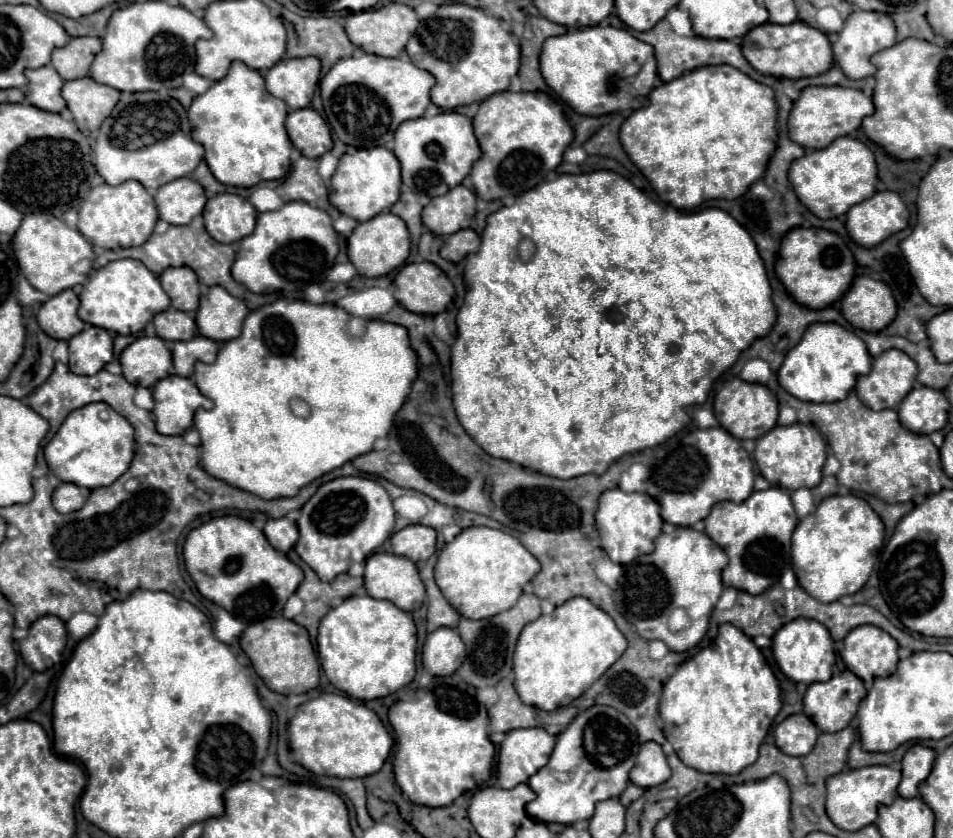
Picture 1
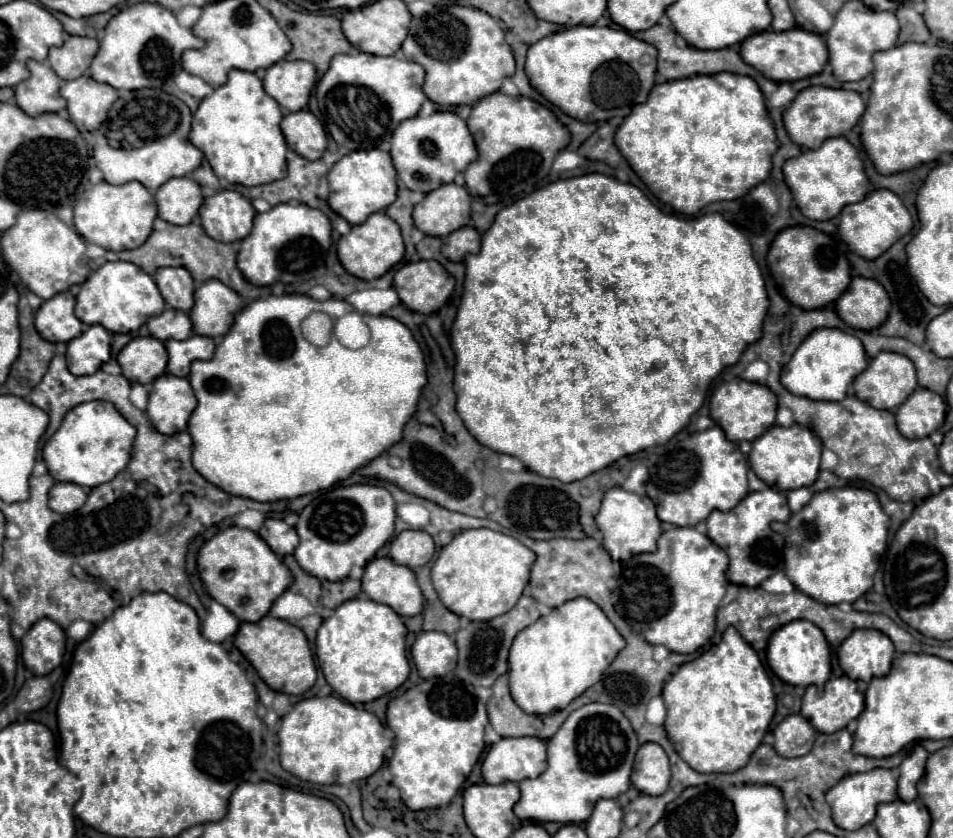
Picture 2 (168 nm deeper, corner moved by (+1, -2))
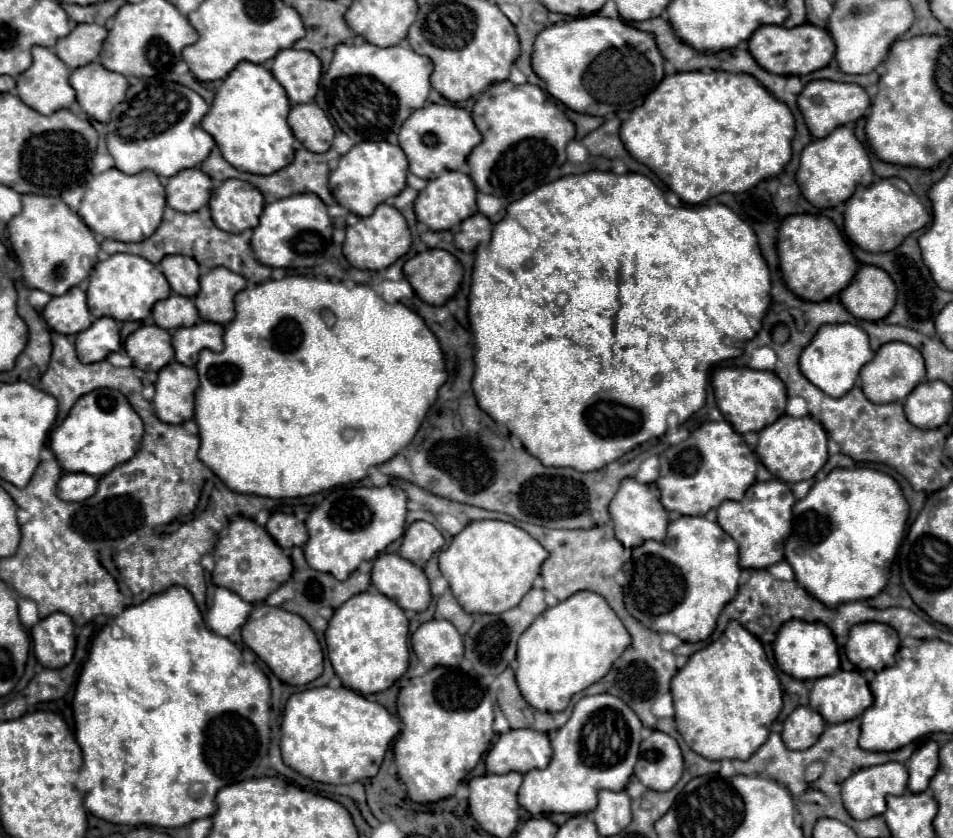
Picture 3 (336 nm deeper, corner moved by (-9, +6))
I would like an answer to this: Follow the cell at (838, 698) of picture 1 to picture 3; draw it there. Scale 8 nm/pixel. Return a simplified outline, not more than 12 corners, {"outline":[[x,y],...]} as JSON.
{"outline":[[858,671],[818,677],[810,707],[826,723],[856,719],[872,693]]}

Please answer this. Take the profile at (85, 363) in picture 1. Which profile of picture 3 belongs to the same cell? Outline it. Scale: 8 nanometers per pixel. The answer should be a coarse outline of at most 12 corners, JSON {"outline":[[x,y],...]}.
{"outline":[[100,317],[76,335],[82,363],[104,361],[120,349],[112,317]]}

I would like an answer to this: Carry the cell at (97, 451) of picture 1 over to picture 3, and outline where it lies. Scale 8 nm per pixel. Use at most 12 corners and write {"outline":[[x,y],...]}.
{"outline":[[114,389],[82,395],[50,433],[64,471],[102,477],[144,423]]}

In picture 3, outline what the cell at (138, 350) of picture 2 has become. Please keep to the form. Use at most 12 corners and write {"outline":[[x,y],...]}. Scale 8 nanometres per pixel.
{"outline":[[142,325],[124,349],[134,367],[160,371],[174,357],[172,337]]}

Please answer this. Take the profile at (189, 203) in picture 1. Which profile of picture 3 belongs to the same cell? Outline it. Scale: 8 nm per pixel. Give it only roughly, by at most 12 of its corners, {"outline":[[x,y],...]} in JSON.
{"outline":[[200,169],[168,179],[166,203],[182,213],[204,207],[212,179]]}

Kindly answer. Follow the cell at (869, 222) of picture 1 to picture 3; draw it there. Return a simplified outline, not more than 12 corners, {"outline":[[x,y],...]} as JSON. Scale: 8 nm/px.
{"outline":[[900,177],[846,201],[844,233],[870,253],[896,249],[930,221]]}

